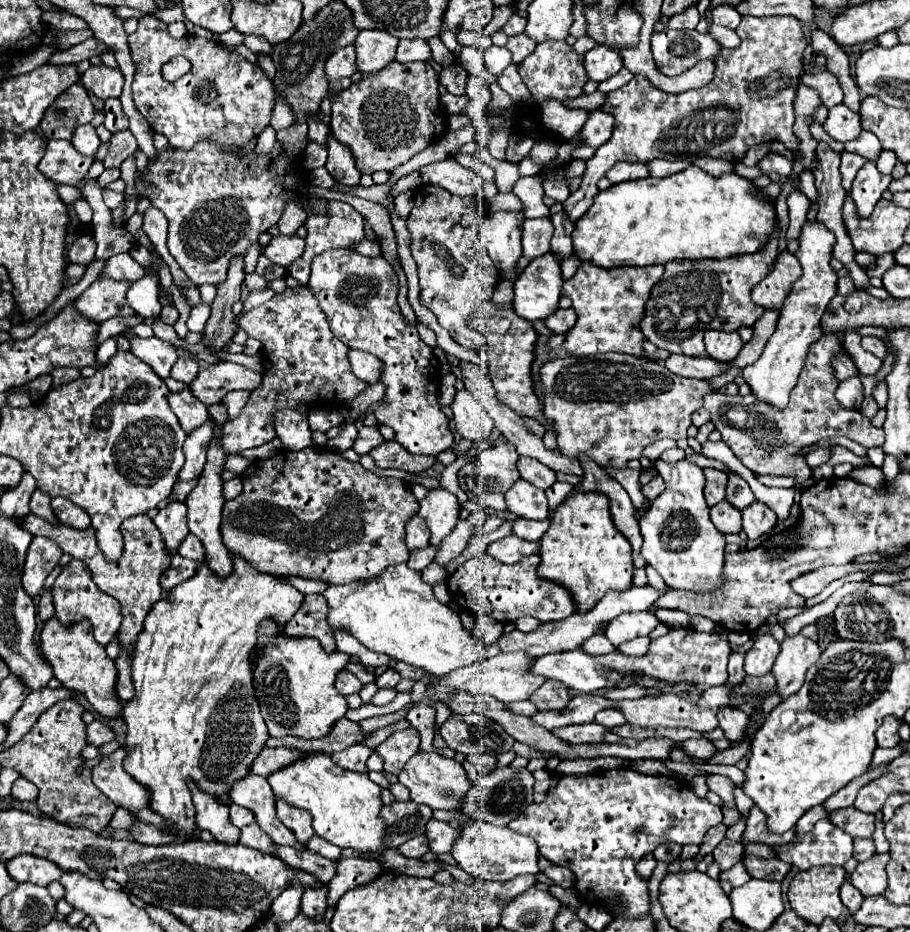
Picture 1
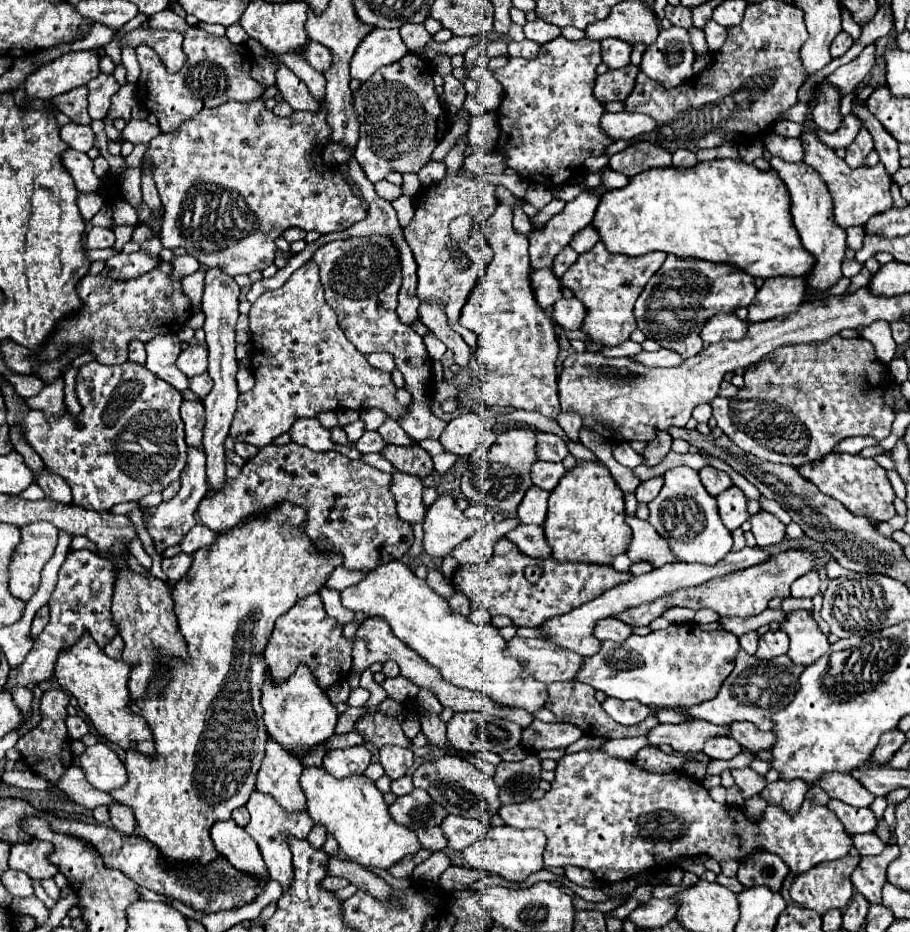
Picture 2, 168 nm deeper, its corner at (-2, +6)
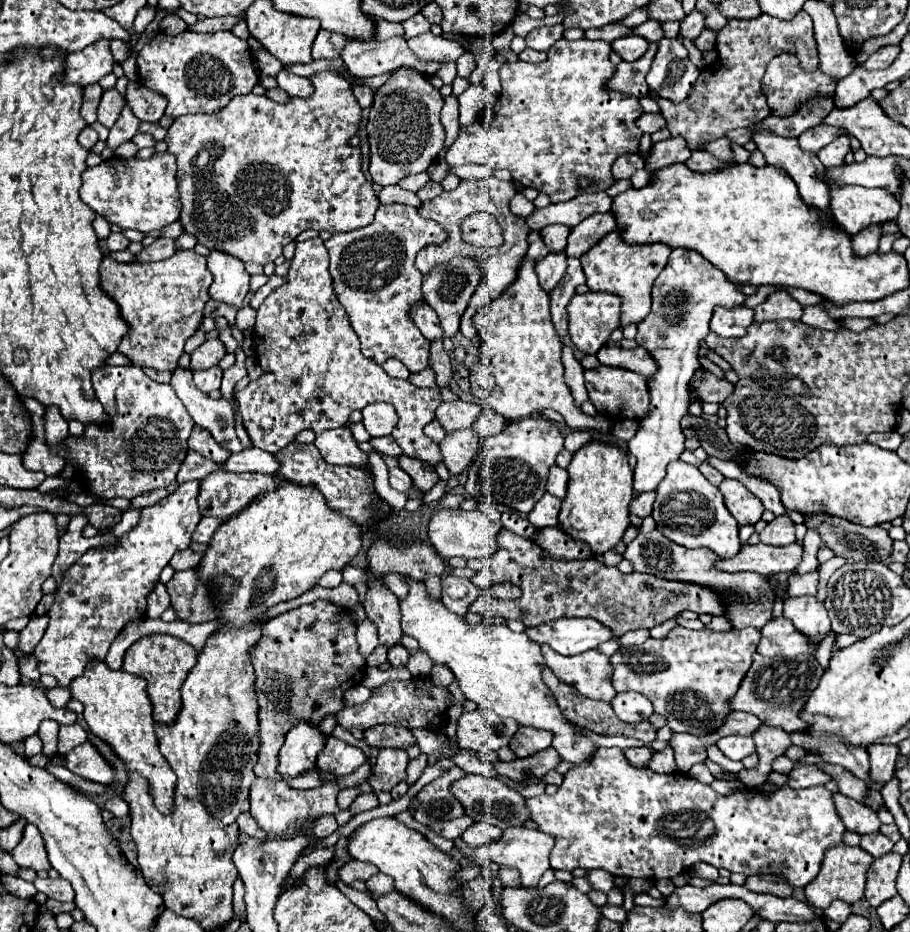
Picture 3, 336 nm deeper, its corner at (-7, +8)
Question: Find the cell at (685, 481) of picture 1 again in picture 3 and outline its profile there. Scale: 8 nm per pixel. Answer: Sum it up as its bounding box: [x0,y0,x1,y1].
[652,459,742,559]

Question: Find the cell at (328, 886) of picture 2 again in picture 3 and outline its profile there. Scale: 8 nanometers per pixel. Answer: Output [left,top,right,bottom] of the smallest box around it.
[338,859,378,883]

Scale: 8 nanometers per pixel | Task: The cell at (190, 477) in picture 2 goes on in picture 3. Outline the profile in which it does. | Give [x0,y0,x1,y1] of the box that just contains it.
[36,481,202,687]

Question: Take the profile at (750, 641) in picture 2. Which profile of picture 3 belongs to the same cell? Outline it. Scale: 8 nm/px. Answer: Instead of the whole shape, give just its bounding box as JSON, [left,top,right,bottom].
[624,529,774,629]

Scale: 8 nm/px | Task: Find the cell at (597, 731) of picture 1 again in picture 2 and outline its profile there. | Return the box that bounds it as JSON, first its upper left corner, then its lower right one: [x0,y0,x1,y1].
[521,719,583,751]

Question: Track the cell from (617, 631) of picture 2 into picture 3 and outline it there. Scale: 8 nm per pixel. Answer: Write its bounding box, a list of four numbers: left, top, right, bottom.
[526,617,612,655]

